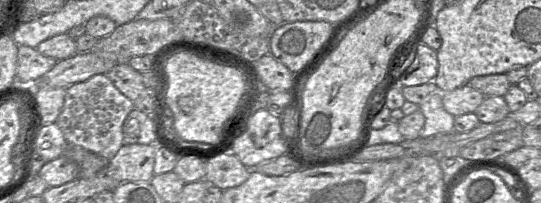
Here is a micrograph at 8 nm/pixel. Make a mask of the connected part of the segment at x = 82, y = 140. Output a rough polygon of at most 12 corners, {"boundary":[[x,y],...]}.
{"boundary":[[97,74],[66,88],[69,145],[110,161],[134,103]]}

